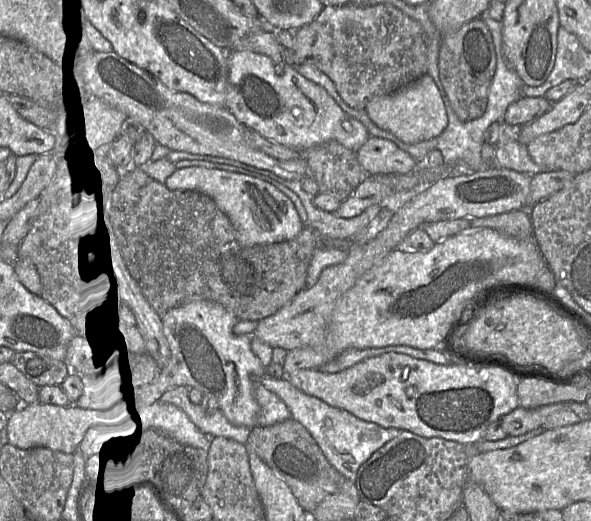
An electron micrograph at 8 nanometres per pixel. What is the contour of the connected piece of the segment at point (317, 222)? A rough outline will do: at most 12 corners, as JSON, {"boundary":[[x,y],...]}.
{"boundary":[[240,168],[277,180],[294,192],[308,225],[331,238],[350,240],[381,211],[375,204],[356,217],[340,218],[317,208],[302,181]]}

